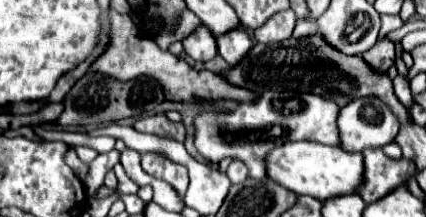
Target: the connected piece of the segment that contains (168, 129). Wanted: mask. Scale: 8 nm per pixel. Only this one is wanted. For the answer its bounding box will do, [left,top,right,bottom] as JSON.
[133,112,185,142]

